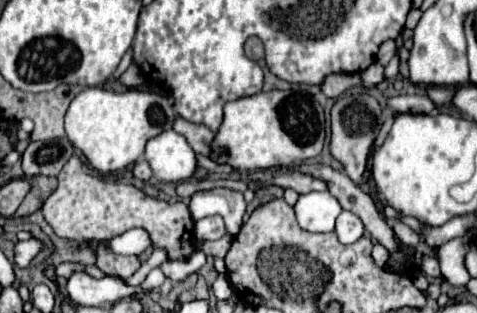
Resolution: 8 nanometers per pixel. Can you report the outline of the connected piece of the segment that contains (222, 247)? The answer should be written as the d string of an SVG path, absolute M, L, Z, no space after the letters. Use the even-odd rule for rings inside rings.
M230 234L216 241L196 241L195 250L202 250L210 258L224 258L230 248Z

